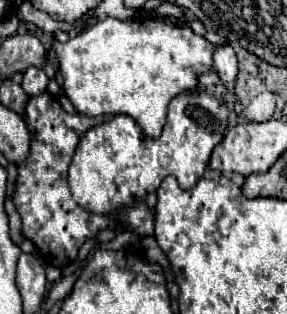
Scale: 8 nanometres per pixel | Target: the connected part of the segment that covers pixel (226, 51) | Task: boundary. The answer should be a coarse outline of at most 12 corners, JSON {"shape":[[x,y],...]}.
{"shape":[[216,44],[214,68],[224,86],[236,84],[238,62],[230,44]]}

